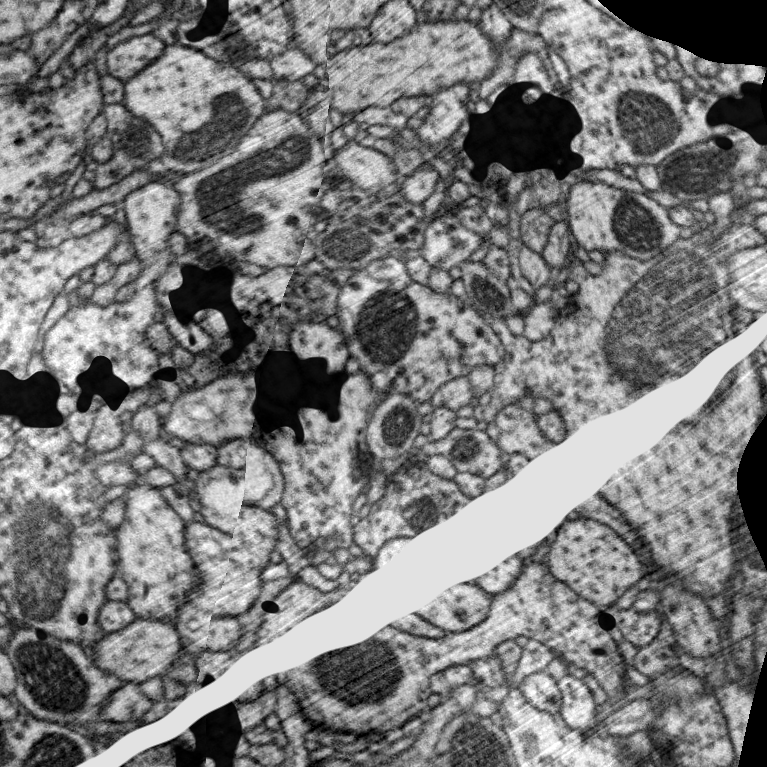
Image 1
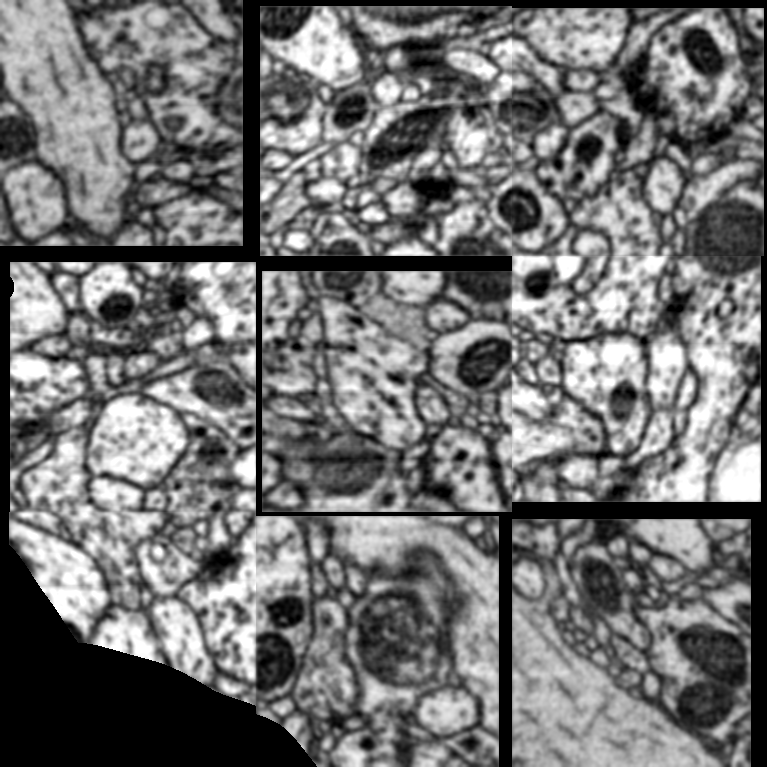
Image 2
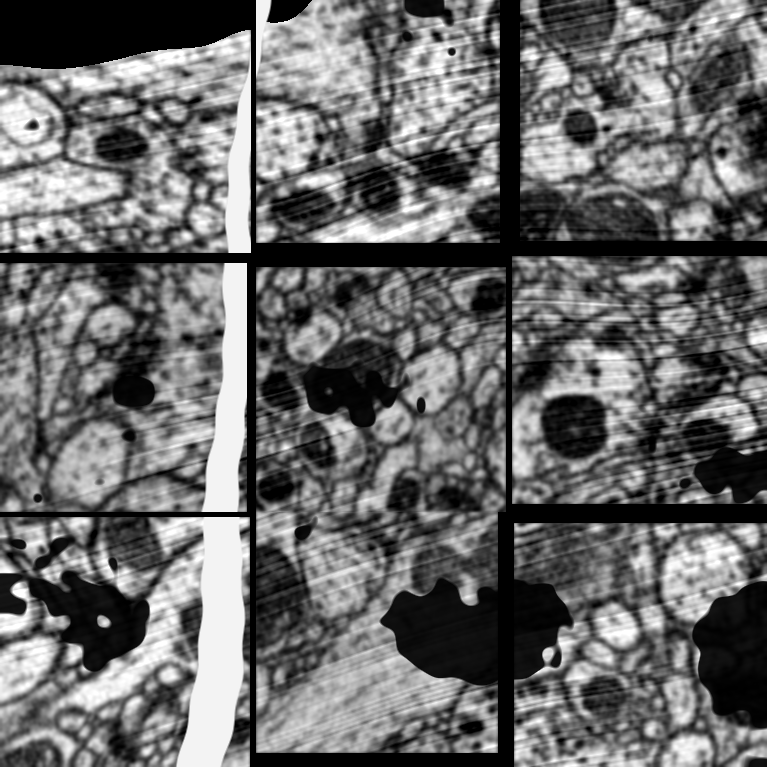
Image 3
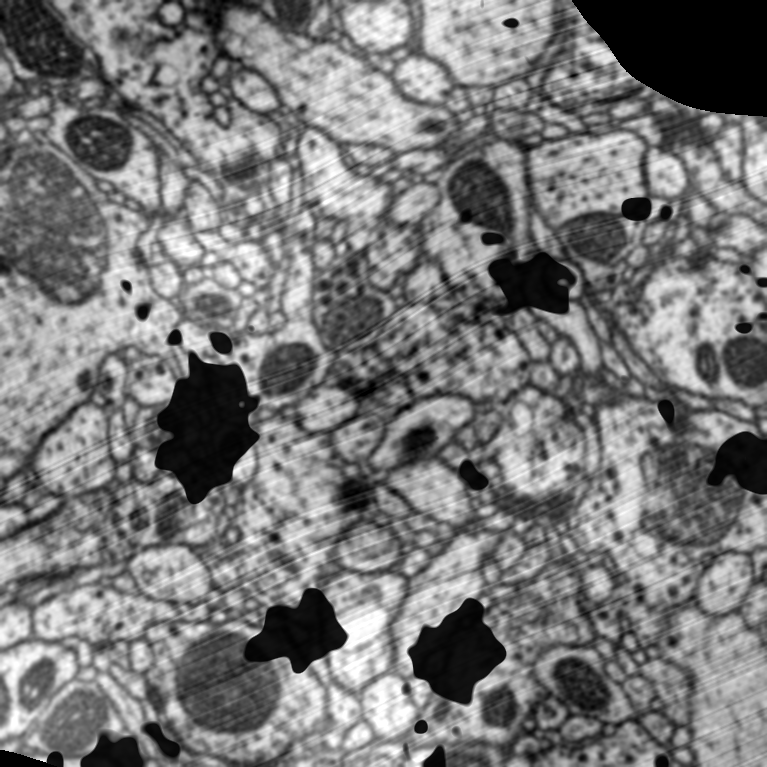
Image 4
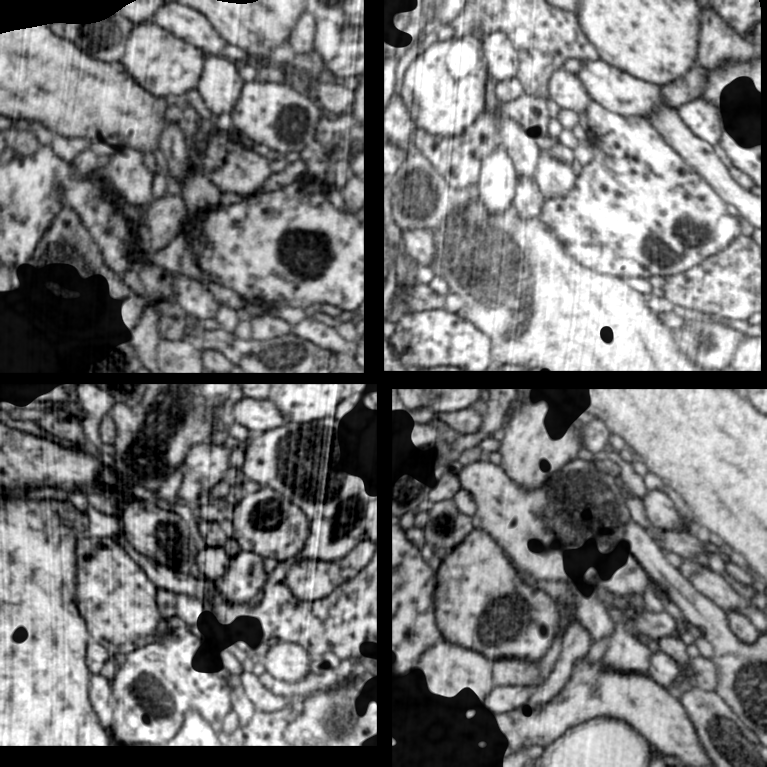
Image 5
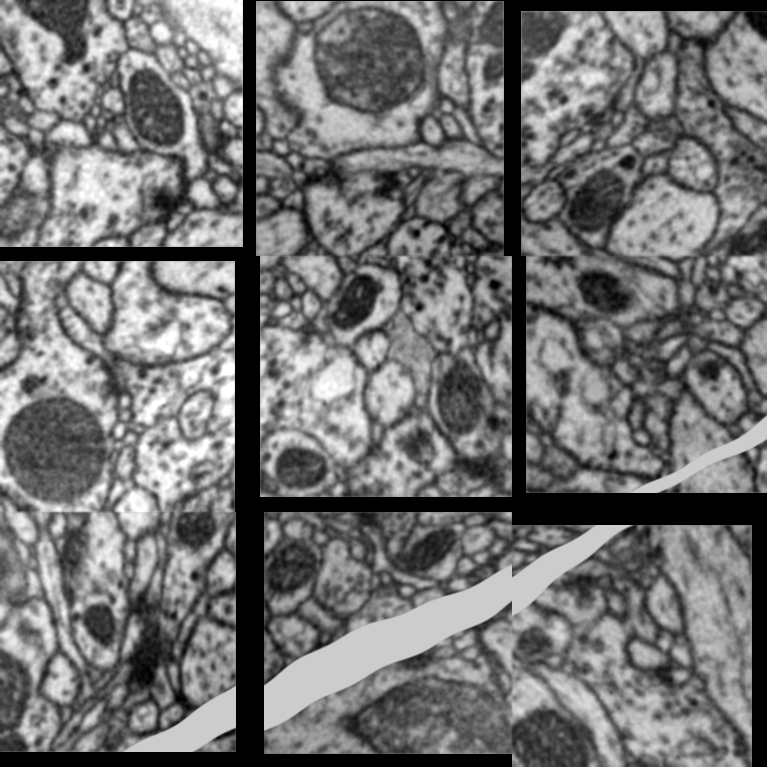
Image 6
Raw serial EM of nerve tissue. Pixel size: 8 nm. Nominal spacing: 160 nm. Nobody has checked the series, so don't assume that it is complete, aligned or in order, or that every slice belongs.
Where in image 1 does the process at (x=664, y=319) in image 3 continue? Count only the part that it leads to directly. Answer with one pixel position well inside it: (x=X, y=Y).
(x=531, y=76)

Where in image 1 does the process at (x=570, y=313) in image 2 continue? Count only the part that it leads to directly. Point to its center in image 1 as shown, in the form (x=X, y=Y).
(x=324, y=455)

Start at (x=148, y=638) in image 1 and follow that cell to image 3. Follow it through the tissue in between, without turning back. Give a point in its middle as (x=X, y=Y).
(x=87, y=472)

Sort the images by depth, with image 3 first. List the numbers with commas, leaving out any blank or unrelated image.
3, 5, 2, 6, 4, 1

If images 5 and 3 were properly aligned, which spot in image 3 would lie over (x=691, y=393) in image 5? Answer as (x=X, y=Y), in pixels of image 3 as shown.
(x=353, y=721)

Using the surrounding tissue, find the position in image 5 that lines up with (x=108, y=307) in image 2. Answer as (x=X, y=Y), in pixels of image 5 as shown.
(x=286, y=113)

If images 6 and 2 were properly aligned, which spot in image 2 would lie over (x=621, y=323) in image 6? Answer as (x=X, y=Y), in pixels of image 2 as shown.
(x=184, y=331)

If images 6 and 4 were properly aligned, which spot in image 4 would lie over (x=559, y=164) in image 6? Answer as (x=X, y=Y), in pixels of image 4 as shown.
(x=612, y=286)

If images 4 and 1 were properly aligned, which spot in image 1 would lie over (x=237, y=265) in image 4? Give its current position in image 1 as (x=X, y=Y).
(x=489, y=252)

